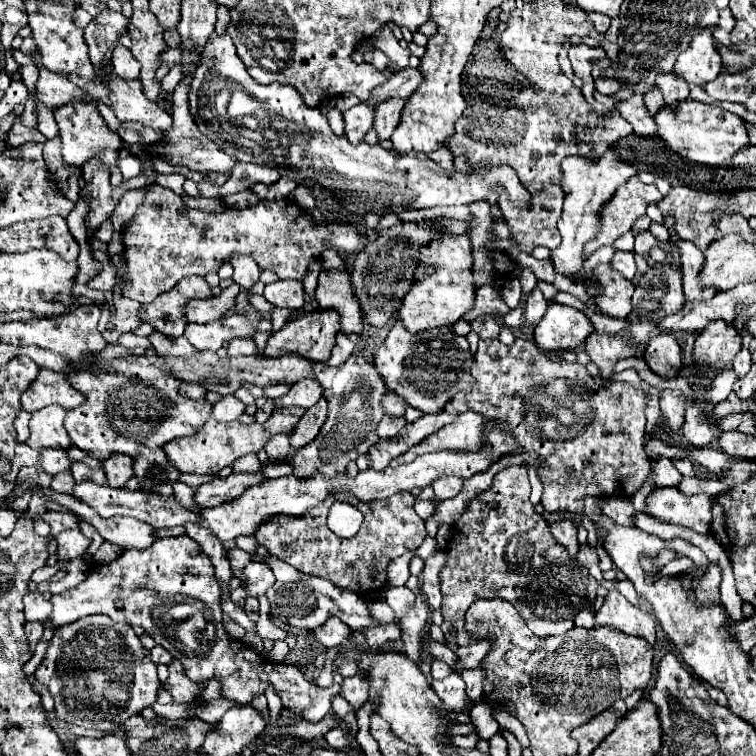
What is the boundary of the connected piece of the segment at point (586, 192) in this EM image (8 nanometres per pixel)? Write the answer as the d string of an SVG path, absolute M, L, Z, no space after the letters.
M606 151L604 155L600 155L598 163L588 163L586 157L566 157L562 161L562 171L564 171L564 179L562 179L562 187L566 191L566 199L564 199L564 213L562 219L558 221L558 231L562 235L562 243L558 249L554 249L554 253L550 255L554 269L566 277L574 277L574 273L578 273L582 269L582 247L586 241L590 241L596 233L598 233L598 211L602 209L602 203L606 199L610 199L610 195L614 195L616 187L620 187L622 183L626 183L626 179L630 179L632 175L636 175L636 169L628 163L624 163L620 157L616 157L612 151Z

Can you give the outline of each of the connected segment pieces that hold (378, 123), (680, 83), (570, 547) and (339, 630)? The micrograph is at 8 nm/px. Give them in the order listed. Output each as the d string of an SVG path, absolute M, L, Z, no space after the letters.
M394 97L394 99L386 99L384 103L380 103L376 107L376 119L374 119L374 129L378 133L378 139L390 139L392 131L398 127L400 123L400 113L404 107L404 99Z
M674 71L664 73L664 75L658 75L658 77L656 77L656 87L662 89L664 101L666 101L666 105L670 105L670 107L674 107L674 103L678 103L678 101L684 101L684 99L688 97L688 93L690 93L688 83L686 83L682 77L676 79Z
M562 519L562 521L554 523L554 525L550 525L550 531L552 531L554 539L556 539L560 545L564 545L566 551L568 551L568 555L574 559L576 553L580 551L580 543L578 543L578 539L576 539L576 527L574 527L568 519Z
M338 617L328 619L322 627L312 631L316 641L324 647L338 647L342 643L342 639L346 639L346 635L350 635L350 627L346 627L346 623L342 623Z

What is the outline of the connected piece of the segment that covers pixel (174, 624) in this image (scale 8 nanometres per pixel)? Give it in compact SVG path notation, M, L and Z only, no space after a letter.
M188 535L158 539L148 549L126 549L120 559L92 567L84 583L78 587L64 591L60 595L52 595L54 611L48 619L50 627L62 627L74 623L92 613L104 613L112 619L122 619L124 623L140 625L158 645L168 649L172 657L180 659L186 667L186 675L192 681L206 683L208 679L218 679L222 687L222 697L232 699L236 703L250 703L254 695L264 693L268 685L274 685L276 693L282 699L282 705L290 709L294 715L302 715L310 721L320 721L328 711L332 697L340 695L342 685L332 685L328 689L320 689L314 683L308 683L304 673L300 673L292 665L272 665L266 657L252 651L242 641L234 639L196 639L186 637L184 619L174 619L170 609L178 603L186 603L188 599L202 601L206 607L212 607L220 597L220 587L214 577L214 567L210 557L202 551L202 547L190 539Z

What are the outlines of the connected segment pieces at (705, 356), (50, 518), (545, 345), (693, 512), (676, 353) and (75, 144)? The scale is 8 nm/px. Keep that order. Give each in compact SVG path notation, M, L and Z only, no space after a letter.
M718 321L718 323L708 323L708 327L704 327L694 343L694 363L700 369L732 369L732 361L736 357L736 353L742 349L742 339L738 335L738 331L734 327L726 327L726 323Z
M46 511L44 521L50 525L50 535L56 537L62 531L78 527L78 519L70 511Z
M550 303L534 329L534 341L544 351L574 351L594 331L590 317L568 305Z
M676 487L654 489L644 503L644 513L672 525L690 527L698 533L708 533L710 525L710 503L712 497L700 495L682 495Z
M662 333L648 341L644 349L644 359L648 367L666 379L678 377L682 371L682 349L674 335Z
M70 99L68 103L54 107L54 119L60 129L62 157L66 159L66 163L82 167L82 165L86 165L86 161L90 157L100 157L100 159L104 159L106 169L112 169L116 165L118 153L112 153L112 151L120 149L122 139L106 127L102 115L98 113L96 103L92 103L88 99Z

